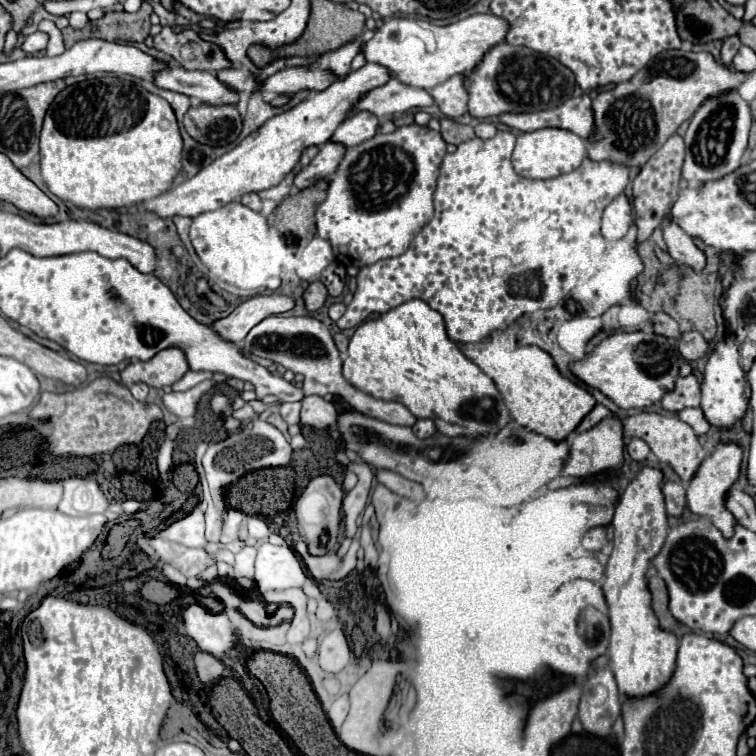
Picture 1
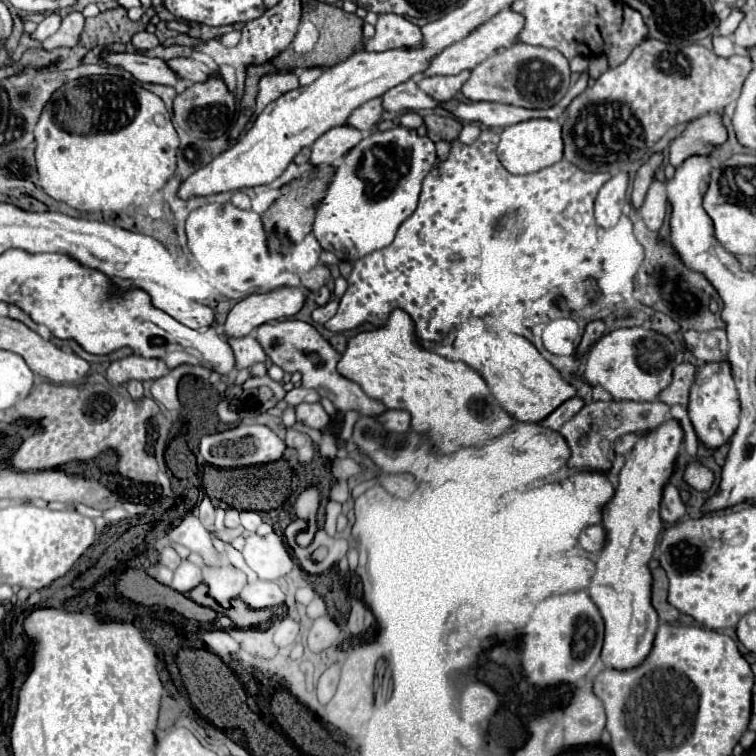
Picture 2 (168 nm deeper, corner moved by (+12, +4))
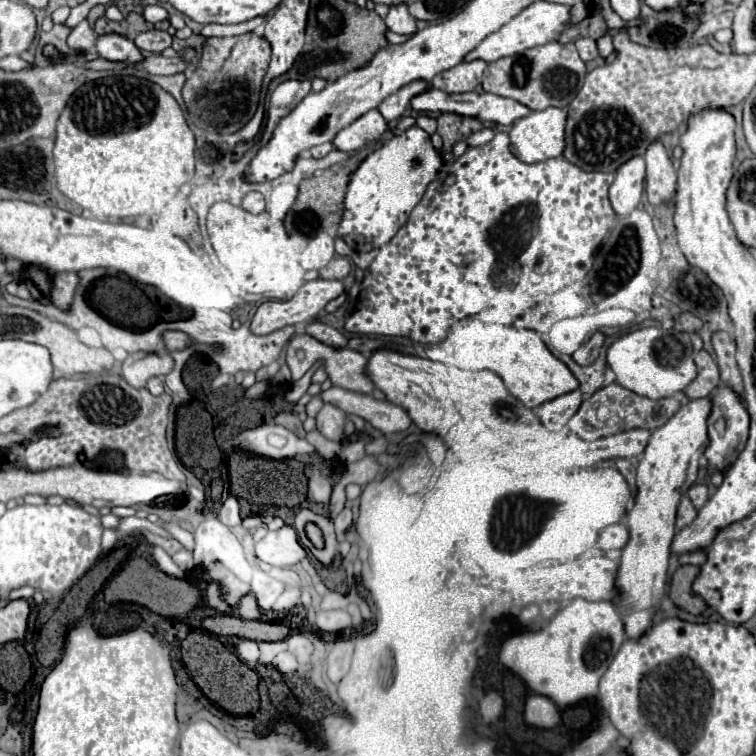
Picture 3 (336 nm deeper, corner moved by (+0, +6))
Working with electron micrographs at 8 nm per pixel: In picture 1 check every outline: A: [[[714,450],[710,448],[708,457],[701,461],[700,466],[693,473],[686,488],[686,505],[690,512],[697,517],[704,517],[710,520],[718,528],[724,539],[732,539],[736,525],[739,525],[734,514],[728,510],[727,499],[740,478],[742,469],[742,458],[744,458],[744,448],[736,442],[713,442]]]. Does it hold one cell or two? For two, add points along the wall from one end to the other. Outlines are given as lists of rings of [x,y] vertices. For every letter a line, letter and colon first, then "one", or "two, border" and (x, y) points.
A: one

